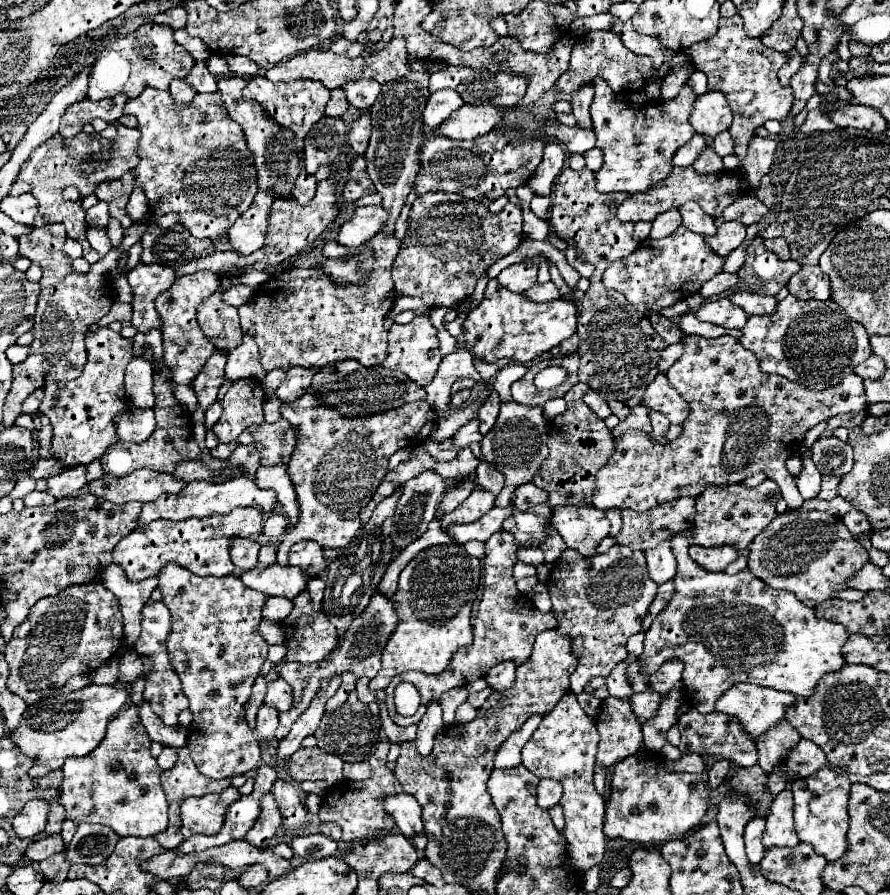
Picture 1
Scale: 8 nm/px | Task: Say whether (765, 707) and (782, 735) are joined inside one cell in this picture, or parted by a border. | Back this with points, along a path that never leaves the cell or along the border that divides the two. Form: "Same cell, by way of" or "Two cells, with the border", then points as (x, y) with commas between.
Two cells, with the border (754, 737), (763, 735), (767, 730), (774, 729), (776, 725), (780, 725), (780, 721), (785, 720)

